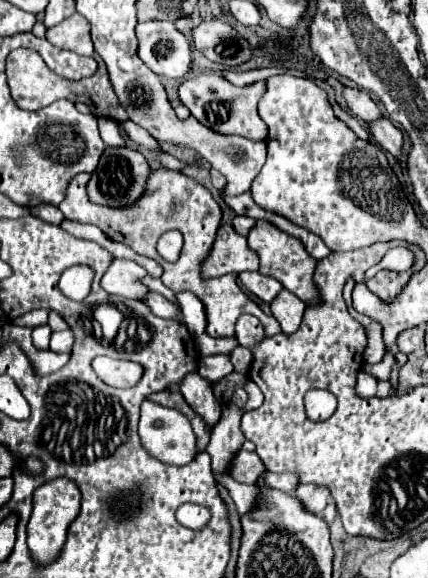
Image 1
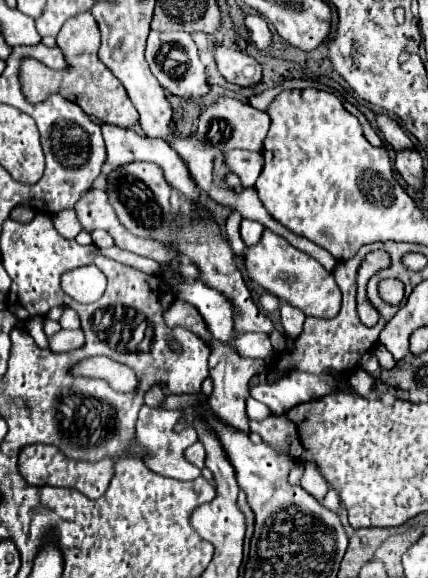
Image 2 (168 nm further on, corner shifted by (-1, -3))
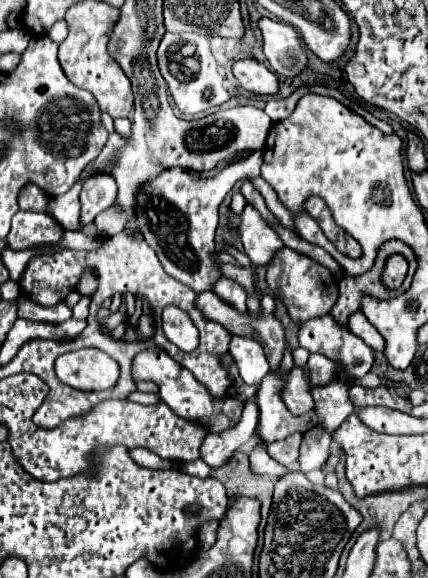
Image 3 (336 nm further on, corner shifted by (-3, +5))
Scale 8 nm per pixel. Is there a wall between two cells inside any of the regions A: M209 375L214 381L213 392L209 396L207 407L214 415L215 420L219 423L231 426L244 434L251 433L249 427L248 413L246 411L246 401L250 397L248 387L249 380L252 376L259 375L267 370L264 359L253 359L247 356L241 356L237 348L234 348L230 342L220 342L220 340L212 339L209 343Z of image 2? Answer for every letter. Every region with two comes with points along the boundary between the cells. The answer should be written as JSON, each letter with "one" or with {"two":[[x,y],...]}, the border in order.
{"A":"one"}

